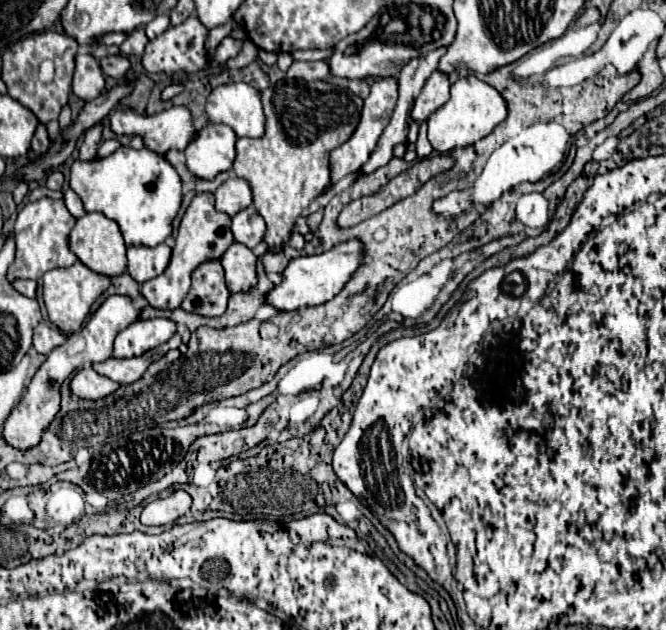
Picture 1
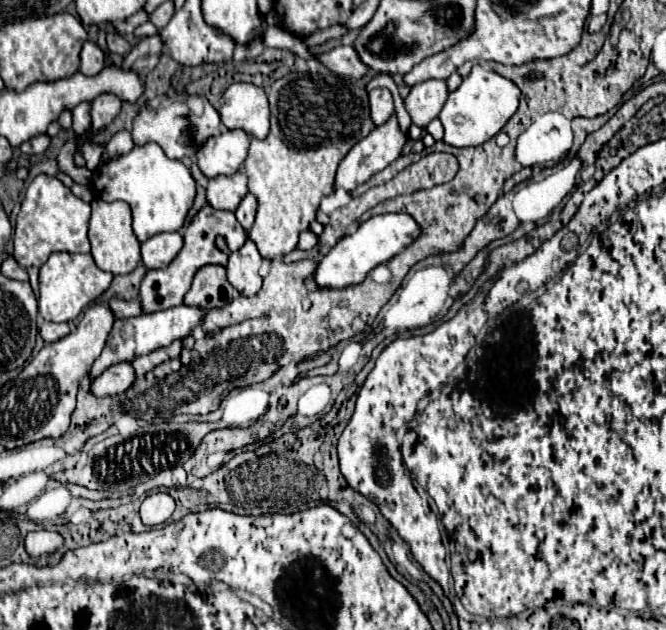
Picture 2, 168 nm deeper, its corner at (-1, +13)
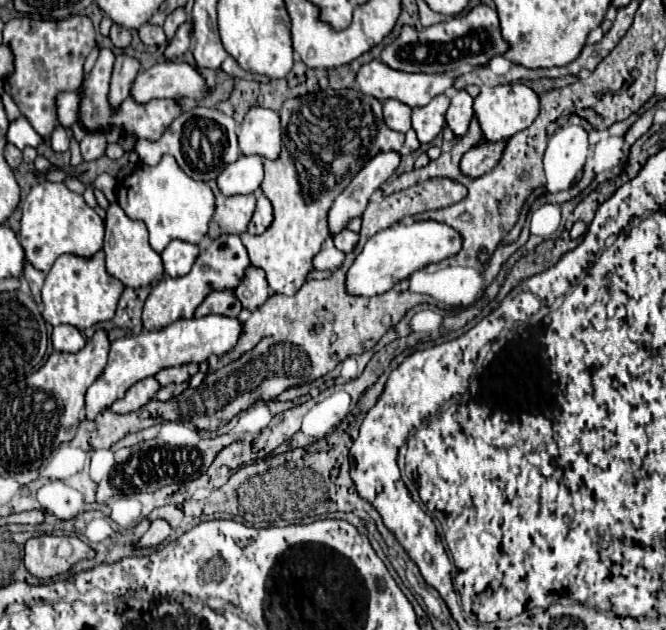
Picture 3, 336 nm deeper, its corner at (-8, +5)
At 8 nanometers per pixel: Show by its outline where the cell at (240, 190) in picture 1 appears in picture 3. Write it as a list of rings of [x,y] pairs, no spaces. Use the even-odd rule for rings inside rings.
[[[254,193],[248,195],[234,195],[234,197],[222,197],[216,203],[214,219],[220,225],[222,233],[244,233],[246,225],[250,223],[250,217],[256,207]]]

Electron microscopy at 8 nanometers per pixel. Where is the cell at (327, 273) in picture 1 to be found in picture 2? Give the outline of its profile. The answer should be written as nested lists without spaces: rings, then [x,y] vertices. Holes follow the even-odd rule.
[[[389,213],[389,215],[379,215],[371,217],[369,221],[361,223],[361,227],[341,239],[329,255],[319,263],[317,267],[317,285],[321,287],[349,287],[349,285],[359,285],[365,281],[371,269],[375,269],[381,263],[387,263],[391,257],[399,255],[407,245],[411,245],[417,237],[421,235],[419,223],[407,215],[407,213]]]

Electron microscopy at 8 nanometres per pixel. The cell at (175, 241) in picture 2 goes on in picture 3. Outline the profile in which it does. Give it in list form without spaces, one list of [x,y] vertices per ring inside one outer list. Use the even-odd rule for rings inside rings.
[[[172,241],[162,251],[162,263],[164,263],[164,275],[168,277],[182,277],[190,271],[194,259],[198,257],[198,245],[186,243],[186,241]]]

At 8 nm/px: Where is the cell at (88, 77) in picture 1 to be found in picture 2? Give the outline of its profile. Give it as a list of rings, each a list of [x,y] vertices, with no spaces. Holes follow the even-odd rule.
[[[87,41],[81,51],[81,67],[79,71],[83,75],[97,75],[105,67],[105,53],[93,43]]]

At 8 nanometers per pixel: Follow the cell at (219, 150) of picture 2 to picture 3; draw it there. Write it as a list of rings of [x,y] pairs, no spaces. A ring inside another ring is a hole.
[[[240,155],[234,163],[218,175],[216,183],[224,195],[244,195],[254,193],[264,177],[262,157],[258,155]]]

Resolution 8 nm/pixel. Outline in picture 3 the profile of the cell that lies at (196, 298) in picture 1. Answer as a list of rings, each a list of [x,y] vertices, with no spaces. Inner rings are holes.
[[[222,289],[222,291],[212,291],[196,309],[196,317],[204,317],[204,315],[226,315],[226,317],[238,317],[242,305],[238,301],[238,297],[234,295],[232,289]]]

